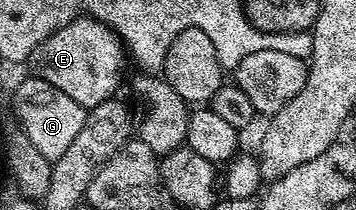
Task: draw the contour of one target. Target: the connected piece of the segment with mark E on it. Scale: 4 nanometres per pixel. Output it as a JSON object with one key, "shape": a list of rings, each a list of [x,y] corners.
{"shape":[[[90,23],[63,25],[58,31],[46,38],[34,54],[36,61],[35,76],[46,83],[58,87],[74,103],[90,110],[98,103],[111,101],[117,96],[116,88],[120,85],[120,72],[124,69],[126,49],[114,31],[107,27],[94,27]]]}

